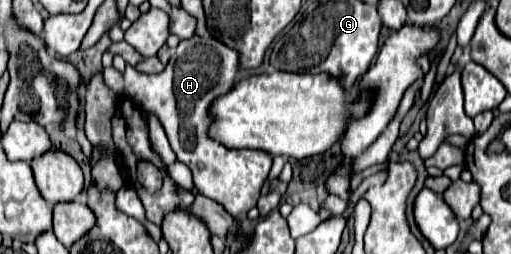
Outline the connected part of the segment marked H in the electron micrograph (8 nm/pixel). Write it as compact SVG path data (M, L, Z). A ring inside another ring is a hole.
M190 37L178 43L162 73L144 75L130 65L124 73L124 95L136 107L158 117L176 159L192 171L194 189L220 203L234 217L256 207L260 187L272 167L272 159L264 151L226 149L206 135L210 125L208 107L224 91L230 91L236 83L236 71L238 53L234 49L222 45L214 37Z

